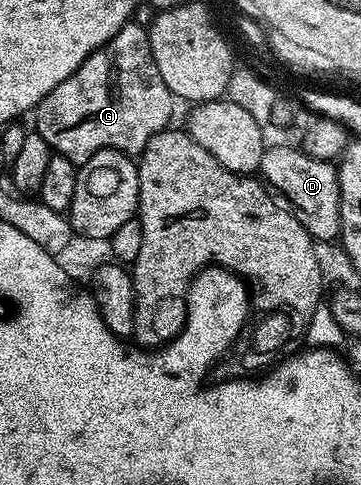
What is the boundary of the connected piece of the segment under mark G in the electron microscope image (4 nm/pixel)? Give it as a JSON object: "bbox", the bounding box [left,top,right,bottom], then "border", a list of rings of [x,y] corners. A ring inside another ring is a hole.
{"bbox":[34,21,177,165],"border":[[[129,21],[105,45],[94,51],[83,64],[57,89],[53,89],[35,106],[34,134],[40,135],[56,155],[63,155],[69,161],[82,165],[101,149],[123,151],[127,155],[138,156],[145,145],[158,131],[164,130],[175,111],[177,100],[170,89],[161,81],[161,73],[157,73],[157,65],[153,61],[151,46],[147,40],[148,28]]]}

